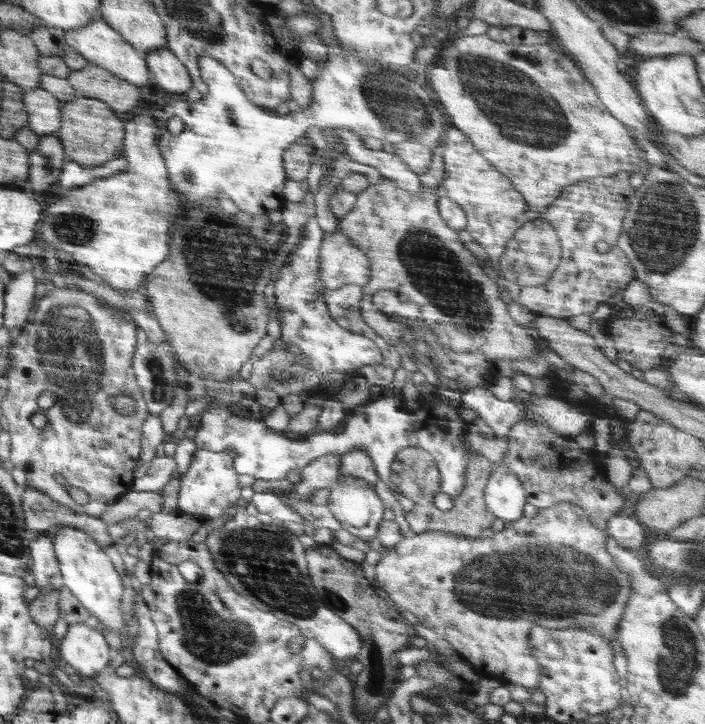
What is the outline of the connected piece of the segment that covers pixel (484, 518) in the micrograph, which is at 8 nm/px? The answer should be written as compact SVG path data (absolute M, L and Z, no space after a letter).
M476 453L477 458L469 465L466 479L464 479L464 488L458 496L453 497L453 506L450 510L442 511L434 506L413 506L410 512L404 512L404 518L408 522L411 535L426 532L446 532L456 536L466 536L469 538L479 538L480 533L486 528L491 528L495 520L494 514L488 510L485 498L484 488L488 484L491 476L490 462L480 454Z

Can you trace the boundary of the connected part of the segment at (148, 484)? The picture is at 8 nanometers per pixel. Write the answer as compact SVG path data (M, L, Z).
M172 456L155 457L148 468L148 472L142 478L135 478L131 490L154 491L161 490L172 480L177 472L177 463Z

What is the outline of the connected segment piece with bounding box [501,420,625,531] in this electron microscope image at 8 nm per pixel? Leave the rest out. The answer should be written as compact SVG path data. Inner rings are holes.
M519 421L512 426L505 440L508 449L501 466L523 484L528 504L539 509L558 503L575 504L584 508L588 520L602 531L607 528L606 522L624 506L625 496L607 480L602 464L607 456L586 450L574 438L555 434L539 422Z

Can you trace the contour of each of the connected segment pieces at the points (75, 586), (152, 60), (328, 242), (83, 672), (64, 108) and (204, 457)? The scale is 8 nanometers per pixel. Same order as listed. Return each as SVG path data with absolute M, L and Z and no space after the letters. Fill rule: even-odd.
M58 524L52 540L63 586L68 588L92 616L100 620L104 630L123 633L127 627L122 611L124 584L105 550L98 547L91 536L68 524Z
M166 47L146 54L148 70L152 74L152 84L162 86L168 92L186 92L192 88L190 73L178 58Z
M338 230L324 235L318 257L318 275L322 279L322 293L326 295L342 285L364 285L370 280L370 259Z
M86 623L70 624L60 644L60 656L83 678L108 670L110 646L100 631Z
M78 96L70 102L64 101L64 104L61 104L60 118L62 124L55 136L64 147L67 160L92 168L123 156L125 116L116 114L104 101Z
M197 449L194 459L180 481L177 498L178 513L200 518L223 518L234 511L240 500L239 475L233 468L235 454L232 450L224 452L210 452Z

